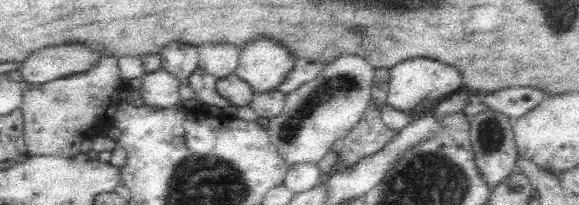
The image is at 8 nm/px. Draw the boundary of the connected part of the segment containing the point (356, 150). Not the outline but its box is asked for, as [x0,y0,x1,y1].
[329,101,401,167]

